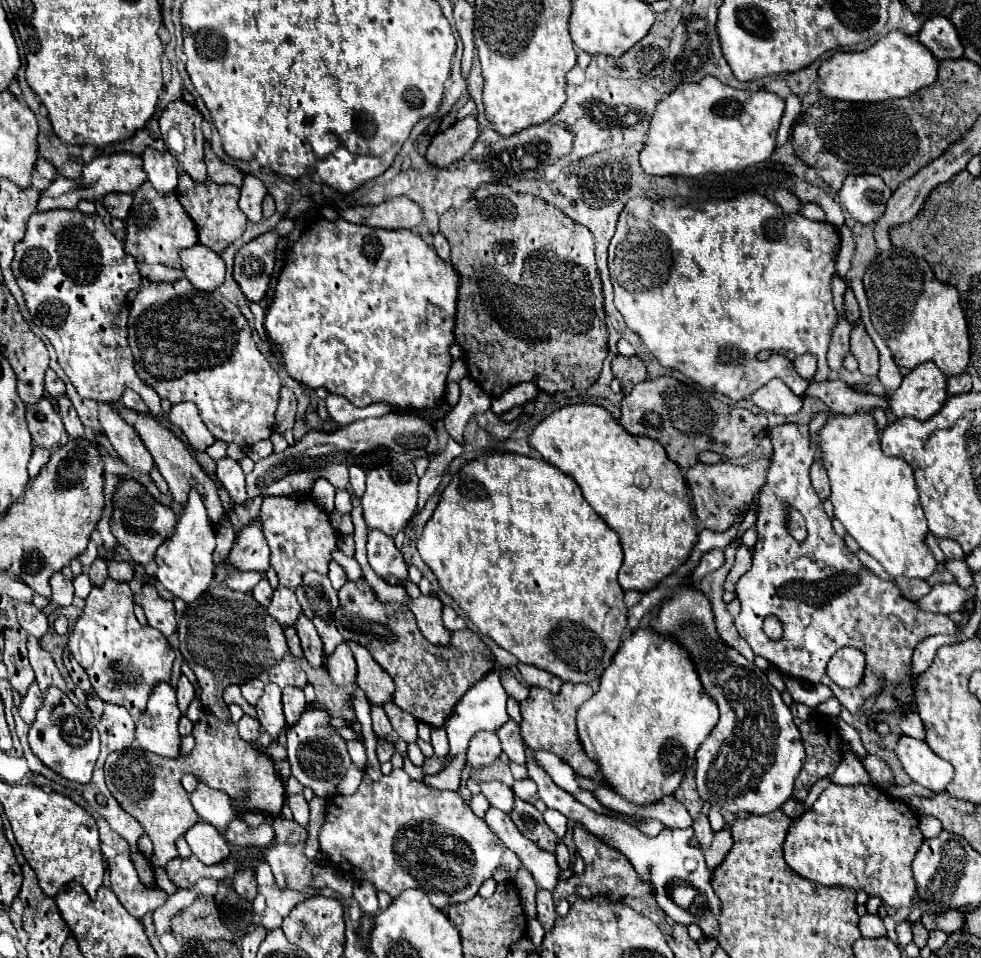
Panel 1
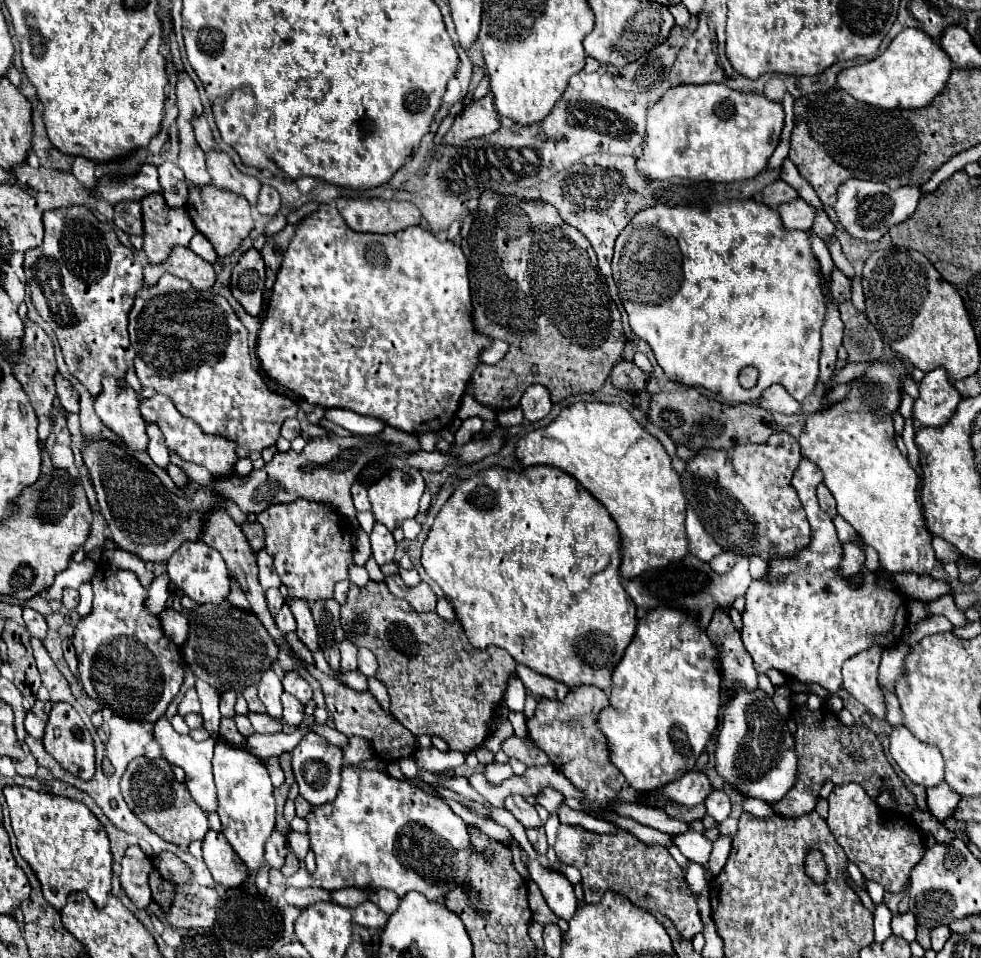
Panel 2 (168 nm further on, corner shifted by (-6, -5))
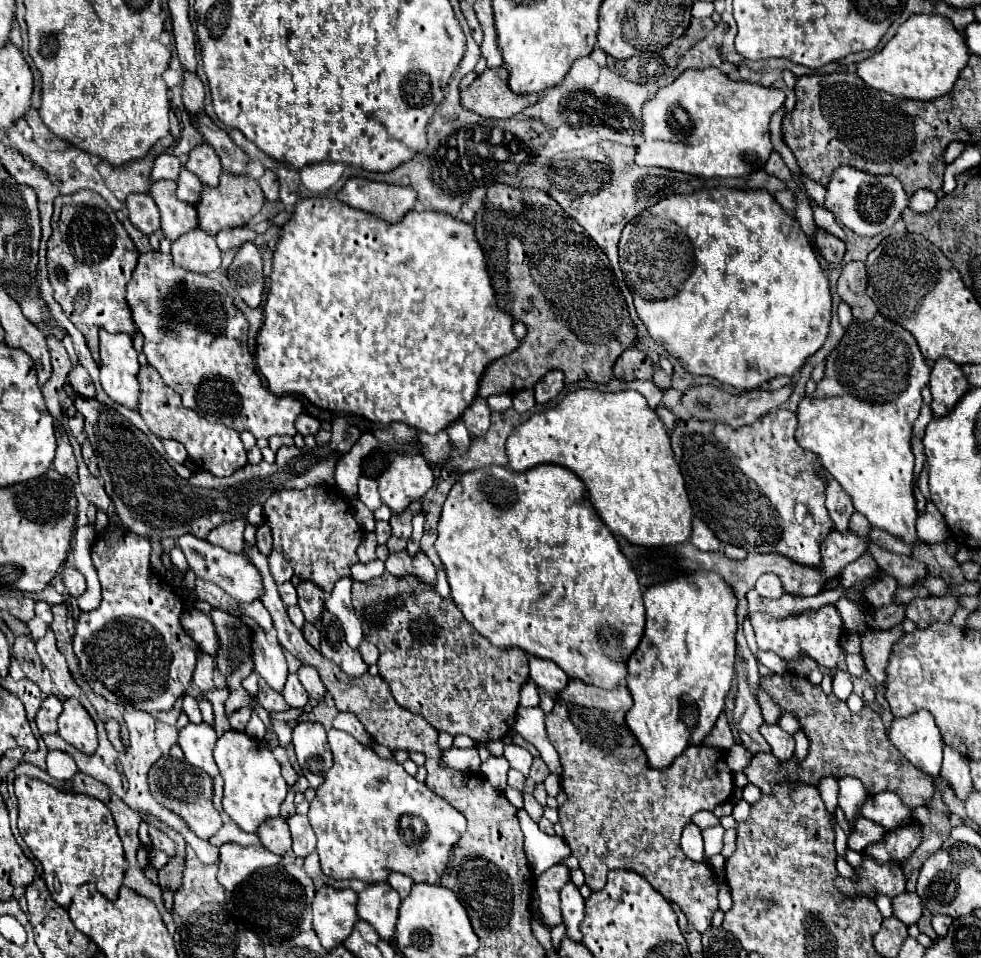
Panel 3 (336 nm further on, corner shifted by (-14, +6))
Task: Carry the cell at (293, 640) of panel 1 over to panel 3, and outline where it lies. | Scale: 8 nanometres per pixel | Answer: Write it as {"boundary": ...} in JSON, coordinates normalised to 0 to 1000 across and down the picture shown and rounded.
{"boundary":[[[312,649],[310,656],[308,656],[308,660],[310,660],[310,666],[312,666],[322,678],[326,678],[326,660],[322,658],[322,653],[316,651],[316,649]]]}

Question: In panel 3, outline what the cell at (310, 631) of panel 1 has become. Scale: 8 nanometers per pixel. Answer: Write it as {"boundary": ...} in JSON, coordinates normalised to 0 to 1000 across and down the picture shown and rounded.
{"boundary":[[[308,605],[304,612],[304,633],[310,639],[312,649],[322,649],[330,637],[330,626],[332,626],[332,618],[328,618],[328,614],[316,610],[316,605]]]}

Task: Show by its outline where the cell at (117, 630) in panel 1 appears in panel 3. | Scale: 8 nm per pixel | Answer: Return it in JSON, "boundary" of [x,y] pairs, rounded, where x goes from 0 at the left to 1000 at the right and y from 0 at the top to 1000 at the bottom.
{"boundary":[[[112,545],[98,562],[94,587],[104,610],[104,628],[98,637],[84,639],[77,647],[75,681],[82,689],[82,701],[88,706],[98,724],[106,727],[110,733],[124,735],[128,741],[141,739],[155,745],[173,741],[179,729],[194,720],[202,685],[202,672],[198,672],[183,651],[183,643],[188,639],[186,622],[177,620],[177,612],[169,603],[157,599],[153,591],[153,564],[120,547]]]}

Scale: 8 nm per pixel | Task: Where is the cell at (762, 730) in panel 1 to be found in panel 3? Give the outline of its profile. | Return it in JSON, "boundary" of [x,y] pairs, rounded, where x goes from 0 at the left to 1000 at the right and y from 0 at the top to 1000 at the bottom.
{"boundary":[[[777,756],[777,768],[783,772],[787,787],[795,793],[805,793],[809,787],[809,770],[801,766],[793,756]]]}

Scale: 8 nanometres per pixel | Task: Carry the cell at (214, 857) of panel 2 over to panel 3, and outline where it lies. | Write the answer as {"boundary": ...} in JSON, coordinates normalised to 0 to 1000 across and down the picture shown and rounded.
{"boundary":[[[228,881],[228,883],[224,883],[222,921],[230,929],[239,929],[261,906],[282,904],[286,899],[286,894],[277,891],[269,883]]]}

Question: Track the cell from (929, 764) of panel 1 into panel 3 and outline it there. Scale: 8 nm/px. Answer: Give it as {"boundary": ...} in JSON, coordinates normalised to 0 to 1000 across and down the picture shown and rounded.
{"boundary":[[[936,741],[924,749],[911,749],[905,760],[905,772],[936,804],[952,812],[958,808],[962,775],[948,743]]]}

